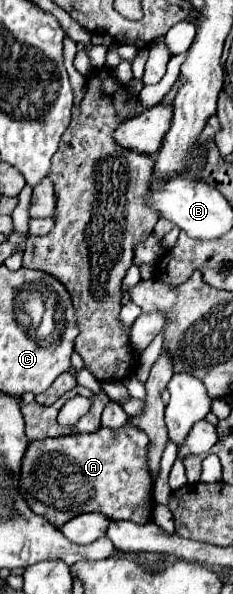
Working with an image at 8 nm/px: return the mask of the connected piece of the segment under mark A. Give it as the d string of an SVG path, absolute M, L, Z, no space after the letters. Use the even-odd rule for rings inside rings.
M129 425L31 441L21 461L19 491L29 509L57 529L87 511L101 511L111 521L149 523L155 505L147 445L147 435Z

